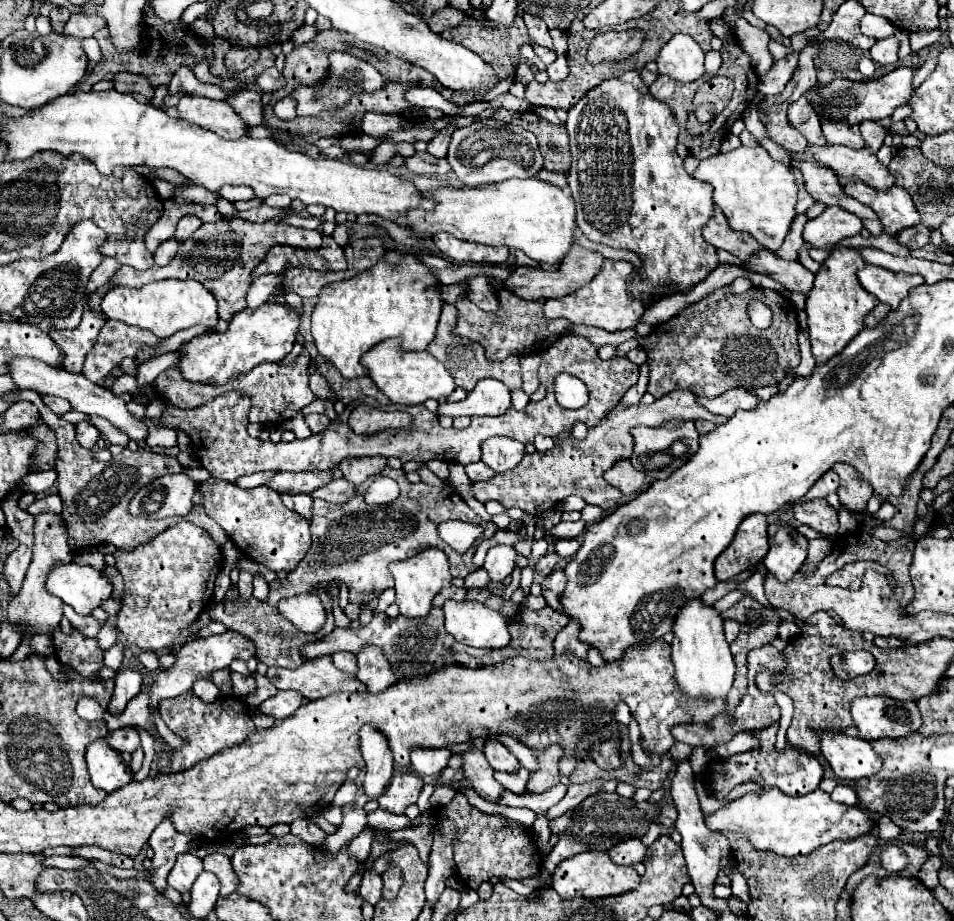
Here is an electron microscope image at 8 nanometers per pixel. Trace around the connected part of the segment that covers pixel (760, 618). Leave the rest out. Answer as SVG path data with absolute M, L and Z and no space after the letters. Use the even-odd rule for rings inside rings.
M743 596L743 598L741 598L735 606L731 606L727 612L721 612L721 616L723 616L723 618L737 620L737 622L741 624L741 632L739 632L737 640L731 642L731 652L733 652L733 662L735 662L735 666L737 666L737 672L735 672L733 688L731 688L729 696L727 696L727 710L729 710L729 716L733 718L737 704L741 702L741 698L743 698L745 692L747 692L747 652L751 652L751 650L755 650L755 648L761 648L761 646L769 644L773 638L777 638L777 626L779 626L779 622L781 622L781 618L779 618L773 610L761 606L759 602L755 602L755 600L749 598L749 596Z

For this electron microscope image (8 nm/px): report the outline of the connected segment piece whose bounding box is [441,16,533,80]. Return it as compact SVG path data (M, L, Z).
M467 16L459 26L441 32L441 36L445 40L457 42L457 44L473 50L477 56L481 56L485 64L493 66L493 70L495 70L495 74L497 74L499 80L505 80L505 76L507 78L515 76L515 70L519 66L519 60L517 60L519 58L519 48L525 46L525 44L533 44L531 38L529 38L529 34L527 34L527 26L525 26L525 22L523 22L521 16L517 16L511 26L503 26L503 24L491 22L487 18Z

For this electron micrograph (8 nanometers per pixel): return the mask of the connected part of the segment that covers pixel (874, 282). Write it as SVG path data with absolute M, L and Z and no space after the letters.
M867 264L863 270L857 272L861 286L873 294L879 302L889 304L893 310L899 306L899 302L907 296L907 292L913 286L923 284L923 276L911 276L903 272L891 272L881 266Z

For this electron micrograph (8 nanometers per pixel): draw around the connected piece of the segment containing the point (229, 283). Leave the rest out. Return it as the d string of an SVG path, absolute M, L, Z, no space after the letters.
M235 218L231 222L219 220L215 224L203 224L189 240L185 240L185 256L177 254L167 266L153 266L145 272L139 272L129 266L121 266L111 282L113 286L131 286L131 288L141 288L143 284L155 282L155 280L167 280L167 278L193 278L201 282L215 298L217 298L217 314L223 320L231 320L231 316L243 308L245 304L245 294L247 288L251 286L251 270L267 256L269 248L275 244L287 244L287 246L297 246L305 250L315 250L321 246L321 234L317 230L305 230L305 228L295 228L283 222L249 222Z

